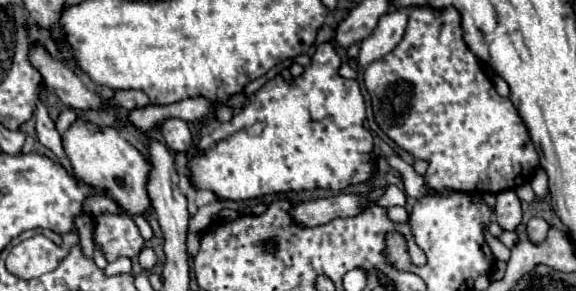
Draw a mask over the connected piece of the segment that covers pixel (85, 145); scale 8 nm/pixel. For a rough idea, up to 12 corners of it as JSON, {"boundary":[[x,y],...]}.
{"boundary":[[78,120],[62,142],[78,180],[146,216],[152,164],[114,128]]}

